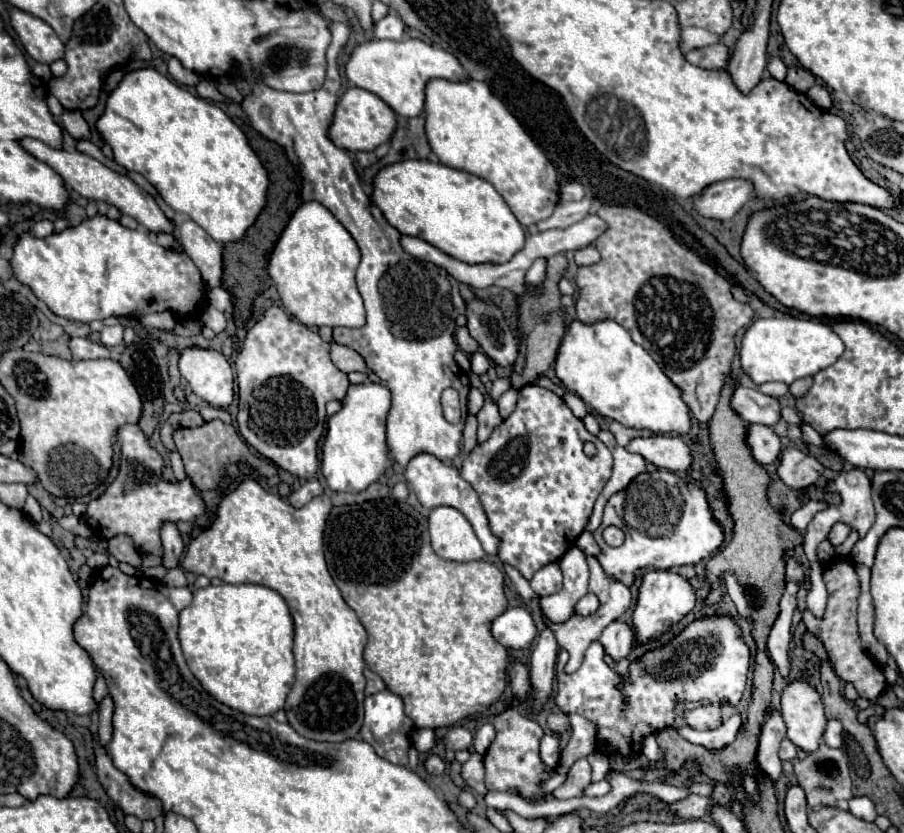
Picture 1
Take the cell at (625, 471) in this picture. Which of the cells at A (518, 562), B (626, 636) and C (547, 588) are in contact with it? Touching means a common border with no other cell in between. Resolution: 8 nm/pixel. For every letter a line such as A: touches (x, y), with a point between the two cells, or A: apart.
A: touches (606, 482)
B: apart
C: apart

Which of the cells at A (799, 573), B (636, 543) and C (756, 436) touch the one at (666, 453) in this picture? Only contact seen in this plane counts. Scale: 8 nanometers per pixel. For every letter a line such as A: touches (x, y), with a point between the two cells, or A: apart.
A: apart
B: touches (669, 470)
C: apart

